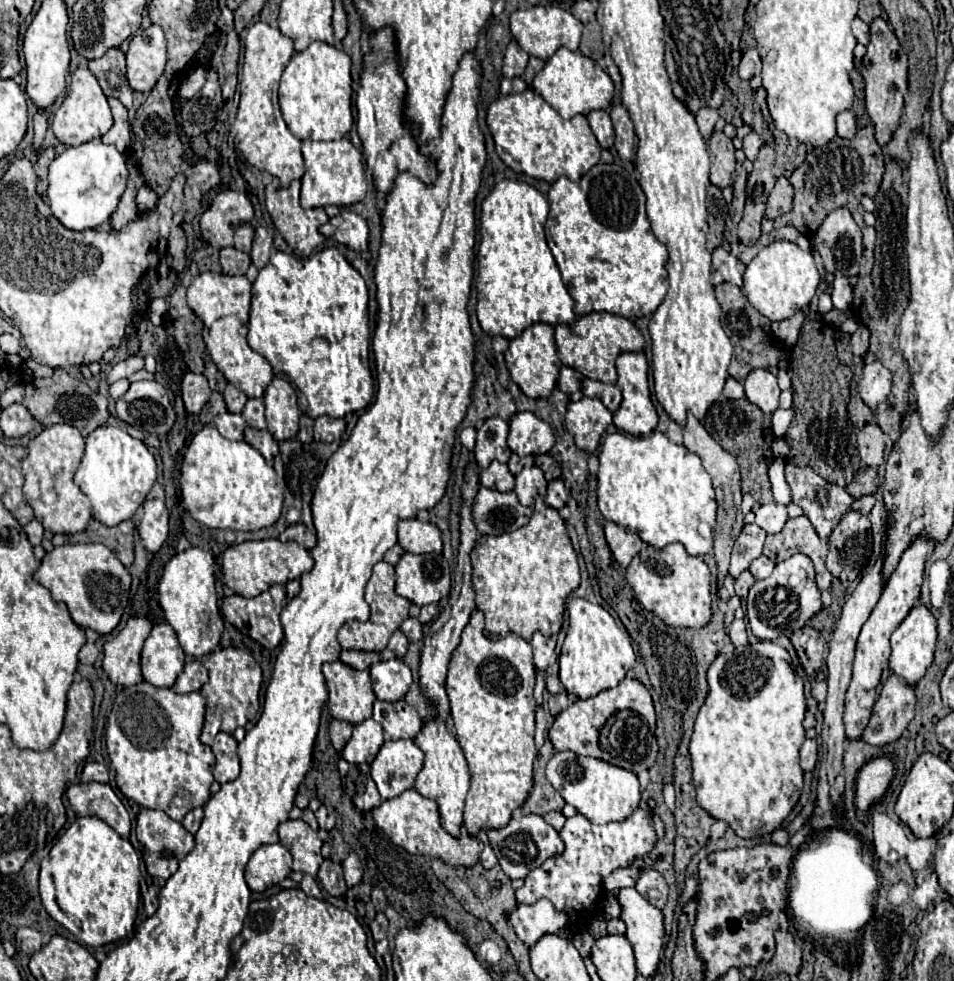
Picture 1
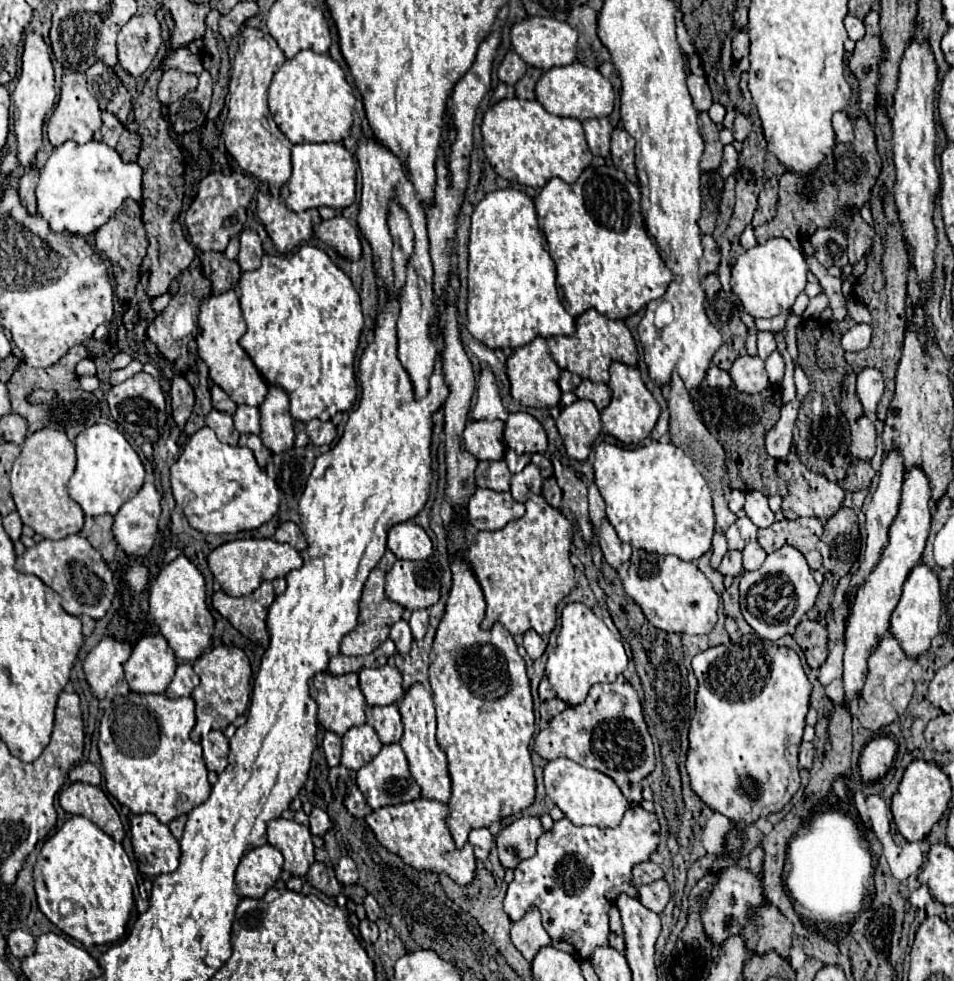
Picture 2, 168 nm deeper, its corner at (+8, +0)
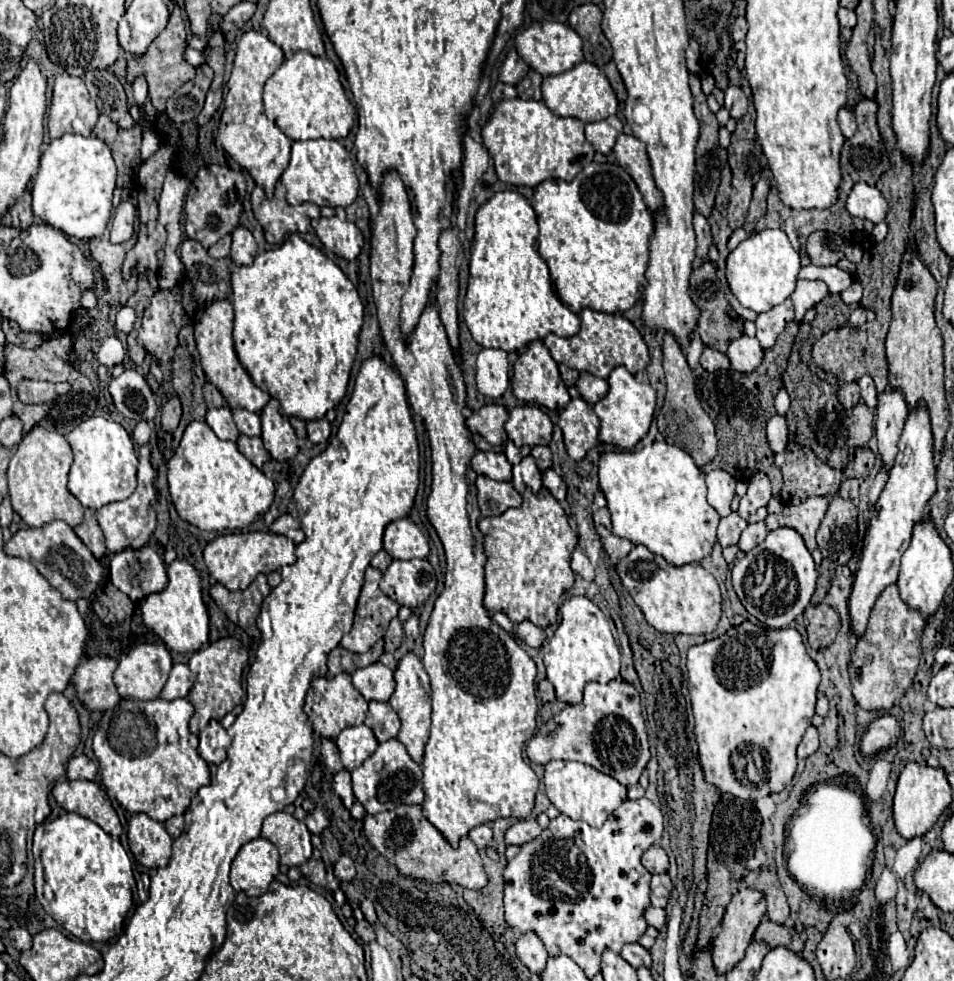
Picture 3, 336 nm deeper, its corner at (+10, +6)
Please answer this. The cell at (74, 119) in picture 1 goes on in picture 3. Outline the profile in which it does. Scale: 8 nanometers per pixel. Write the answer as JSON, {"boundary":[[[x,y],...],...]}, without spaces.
{"boundary":[[[66,72],[58,74],[54,80],[52,104],[48,110],[50,138],[60,138],[66,132],[90,136],[98,116],[98,108],[90,100],[84,80]]]}

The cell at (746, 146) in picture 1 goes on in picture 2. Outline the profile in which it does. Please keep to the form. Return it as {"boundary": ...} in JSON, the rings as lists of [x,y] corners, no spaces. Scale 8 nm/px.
{"boundary":[[[738,114],[738,116],[736,116],[736,120],[734,120],[734,128],[732,128],[732,132],[734,132],[734,140],[744,142],[744,140],[748,138],[750,126],[752,126],[752,124],[750,124],[750,120],[748,120],[746,116]]]}

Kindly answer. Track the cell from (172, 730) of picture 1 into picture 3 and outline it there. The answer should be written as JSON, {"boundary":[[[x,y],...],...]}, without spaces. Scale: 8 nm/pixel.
{"boundary":[[[186,698],[178,700],[120,700],[112,710],[104,712],[94,736],[94,754],[98,758],[102,786],[108,798],[118,800],[122,808],[136,814],[146,814],[156,822],[166,822],[172,816],[184,814],[198,788],[210,784],[208,764],[198,756],[198,738],[188,730],[188,720],[194,708]]]}

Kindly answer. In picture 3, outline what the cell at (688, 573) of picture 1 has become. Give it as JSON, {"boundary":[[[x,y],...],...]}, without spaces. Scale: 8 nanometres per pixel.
{"boundary":[[[634,546],[632,552],[618,562],[618,576],[624,588],[642,610],[646,622],[666,634],[710,634],[722,616],[720,586],[714,576],[698,562],[686,566],[670,566],[662,556],[652,554],[646,546]]]}

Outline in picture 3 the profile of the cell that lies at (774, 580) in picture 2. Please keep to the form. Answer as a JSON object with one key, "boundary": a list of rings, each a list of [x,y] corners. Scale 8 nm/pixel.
{"boundary":[[[794,528],[770,530],[766,540],[746,552],[732,568],[732,586],[748,610],[768,628],[786,628],[792,620],[800,618],[816,588],[816,564],[802,536]]]}

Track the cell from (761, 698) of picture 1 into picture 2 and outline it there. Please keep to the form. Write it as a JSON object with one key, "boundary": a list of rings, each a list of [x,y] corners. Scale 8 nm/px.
{"boundary":[[[746,634],[740,638],[740,644],[730,642],[728,646],[714,646],[708,648],[700,654],[694,656],[692,660],[692,670],[698,678],[698,694],[696,694],[696,714],[690,722],[690,730],[688,730],[688,756],[686,756],[686,770],[690,776],[690,788],[692,792],[714,812],[724,814],[726,818],[730,818],[732,822],[744,822],[744,824],[752,824],[764,816],[770,816],[774,812],[780,812],[794,796],[794,792],[800,788],[800,776],[798,776],[798,748],[802,742],[802,730],[804,730],[804,716],[808,712],[808,698],[810,698],[810,690],[812,684],[804,674],[804,668],[800,664],[800,658],[794,650],[784,648],[784,646],[770,646],[768,642],[764,642],[762,638],[758,638],[756,634]]]}

